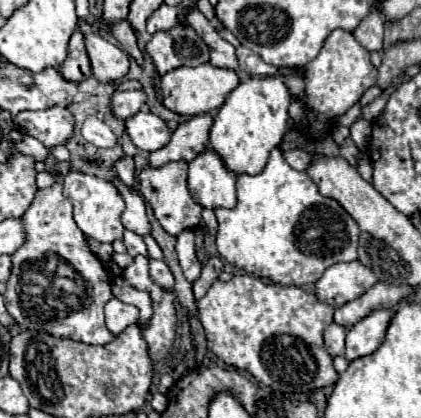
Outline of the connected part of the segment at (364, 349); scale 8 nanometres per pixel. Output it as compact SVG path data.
M392 308L376 310L374 314L366 316L364 320L360 320L350 328L346 336L346 354L344 354L348 362L356 358L364 358L380 346L382 334L386 332L386 322L390 322L390 314L394 314Z

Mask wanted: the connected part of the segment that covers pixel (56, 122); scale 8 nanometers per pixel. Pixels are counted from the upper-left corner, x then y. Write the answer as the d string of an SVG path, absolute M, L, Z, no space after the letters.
M52 106L46 110L26 110L12 118L24 134L38 138L46 148L66 144L74 134L74 116L68 108Z

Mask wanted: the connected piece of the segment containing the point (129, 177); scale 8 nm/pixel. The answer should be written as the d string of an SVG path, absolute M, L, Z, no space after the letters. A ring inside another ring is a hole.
M130 156L118 160L116 172L118 172L120 182L122 182L128 190L134 190L134 160L132 160Z

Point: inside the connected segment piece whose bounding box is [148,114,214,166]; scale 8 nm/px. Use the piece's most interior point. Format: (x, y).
(190, 138)

